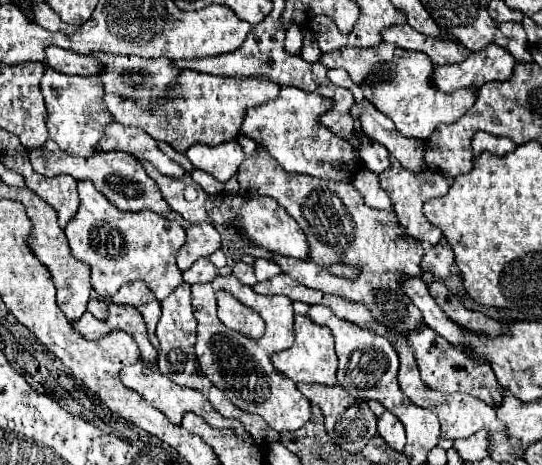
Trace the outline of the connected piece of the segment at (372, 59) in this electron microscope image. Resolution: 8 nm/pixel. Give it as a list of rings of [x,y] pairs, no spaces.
[[[386,42],[372,48],[342,46],[340,50],[322,54],[320,64],[326,68],[344,68],[362,88],[364,98],[386,114],[394,122],[396,130],[406,138],[426,140],[438,124],[452,124],[462,118],[476,98],[472,90],[456,90],[454,94],[434,90],[434,86],[430,86],[430,74],[434,70],[430,58],[426,58],[426,54],[398,50],[398,46],[390,46]]]

